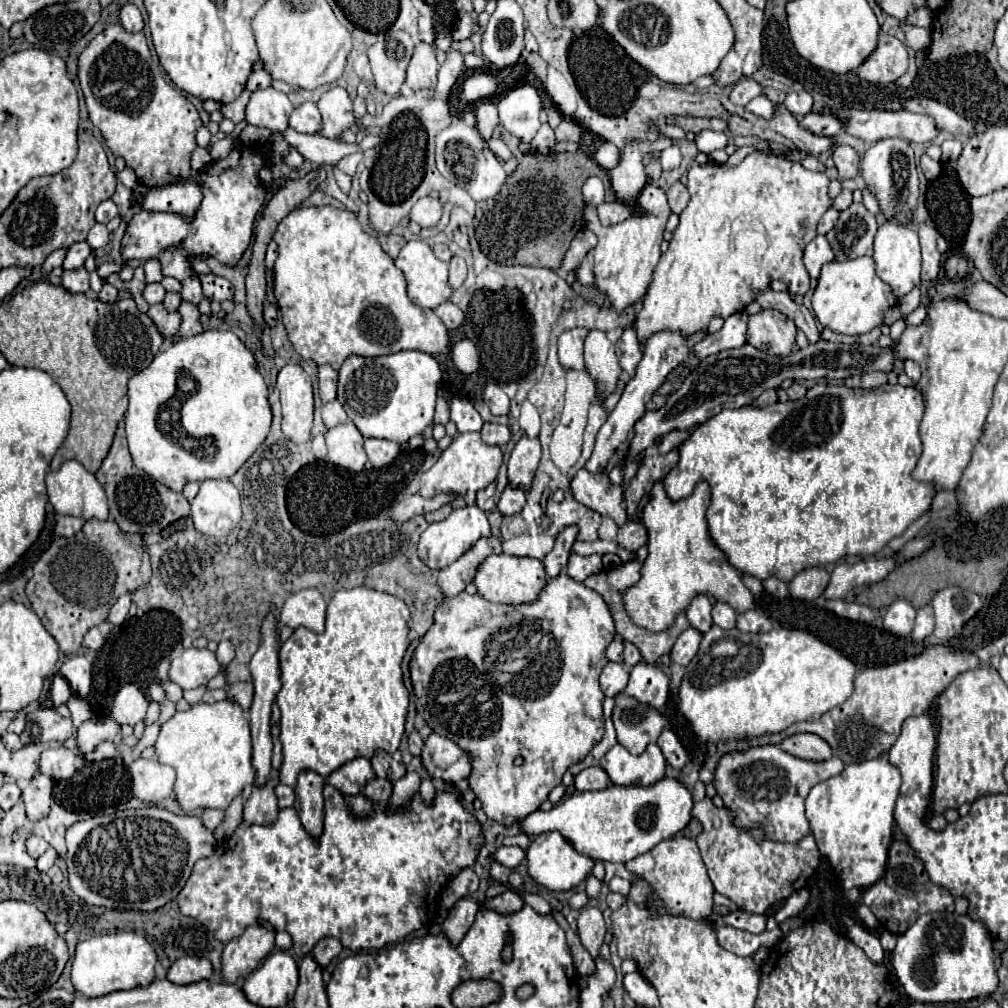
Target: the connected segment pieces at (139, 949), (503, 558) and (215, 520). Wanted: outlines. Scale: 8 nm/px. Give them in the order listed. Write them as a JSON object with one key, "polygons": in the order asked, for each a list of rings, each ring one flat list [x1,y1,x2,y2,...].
{"polygons":[[[112,933,86,939,76,945,72,963,72,985,84,997,102,997,114,991,148,987,154,979,156,953,152,945,138,933]],[[498,553,498,555,490,555,486,557,474,575,474,585,478,589,478,595,482,595,488,601,494,603,532,603,538,593,542,591,542,587,546,585,546,573,544,573,544,565,542,561,534,559,534,557,516,557,516,555,508,555,508,553]],[[206,479,192,501,194,527,208,537,226,537,240,519,240,493,230,479]]]}

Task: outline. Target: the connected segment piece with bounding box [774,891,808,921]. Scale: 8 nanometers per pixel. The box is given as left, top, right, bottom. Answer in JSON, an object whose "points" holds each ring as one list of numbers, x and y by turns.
{"points":[[798,891,798,893,794,893,788,901,786,901,786,905,780,909,780,911,776,911,776,915,774,915,774,919,776,921,784,921,786,917,790,917,790,915,798,915,802,909,804,909,804,905,806,905,806,893,804,891]]}

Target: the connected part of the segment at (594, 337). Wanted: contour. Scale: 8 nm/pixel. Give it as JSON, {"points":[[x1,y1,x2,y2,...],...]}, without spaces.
{"points":[[590,331,584,341,586,371,598,387,600,397,608,397,616,391,620,379,620,365,614,355,614,345,608,341,604,331]]}

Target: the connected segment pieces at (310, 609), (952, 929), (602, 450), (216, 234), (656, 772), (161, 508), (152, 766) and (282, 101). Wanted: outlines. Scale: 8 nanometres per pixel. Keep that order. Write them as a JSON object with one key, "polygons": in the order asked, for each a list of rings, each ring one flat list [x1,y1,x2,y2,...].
{"polygons":[[[302,589,290,595,280,611,280,625,288,625,292,629,306,627,314,633,324,631,326,617,326,601,316,589]],[[926,913,898,937,892,969,912,1001,946,1003,988,997,998,987,992,939,980,921,958,913]],[[664,331,664,333,654,333,654,335,648,339,648,343,646,343,646,347,644,347,644,357,642,357,642,361,638,363,634,377,626,383,618,405,614,407,612,413,608,413,606,423,600,427,600,431,598,431,598,435,596,435,594,451,592,451,590,459,588,459,586,465,584,465,590,473,602,473,604,467,606,467,606,463,610,461,610,457,616,453,616,449,626,443,628,433,632,431,634,423,644,415,646,403,648,403,650,397,654,395,656,385,660,385,660,381,664,381,664,377,672,371,672,365,678,365,680,361,688,361,688,369,694,369,694,367,698,365,698,357,692,357,692,345,694,345,696,341,700,341,702,337,706,337,706,331,694,333,694,335,690,335,690,337,682,337,680,333]],[[242,147,234,149,222,161,212,163,212,167,204,173,196,173,198,181,202,183,202,205,192,223,186,223,180,215,174,213,152,213,140,209,128,223,124,237,122,237,122,257,124,261,132,259,160,259,162,273,176,277,182,283,182,299,198,305,202,295,202,285,198,273,188,265,188,255,212,255,222,265,236,265,246,251,256,215,260,213,262,205,266,203,266,191,258,179,258,169,266,163,262,151]],[[650,743,642,755,632,755,622,745,614,745,600,761,614,785,650,785,664,779,666,761,656,743]],[[122,423,116,431,110,453,106,455,102,467,96,473,96,479,104,485,110,515,114,517,114,521,124,533,140,533,140,535,160,533,170,523,190,515,190,503,180,493,170,491,166,485,154,481,152,477,148,477,146,473,134,467,132,457,128,453,128,443,126,443,126,433,124,433]],[[136,759,130,767,132,793,140,801,160,803,172,795,176,773,168,765,160,765,156,759]],[[274,87,254,91,246,107,246,123,256,127,266,127,272,133,282,133,288,129,288,117,294,105,288,95,276,91]]]}

